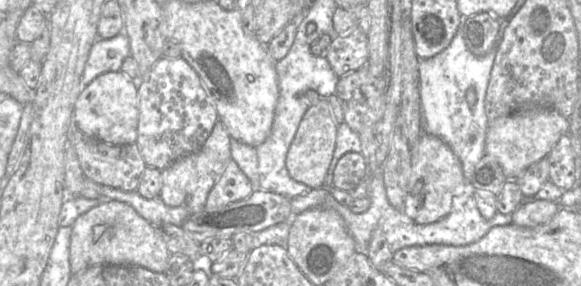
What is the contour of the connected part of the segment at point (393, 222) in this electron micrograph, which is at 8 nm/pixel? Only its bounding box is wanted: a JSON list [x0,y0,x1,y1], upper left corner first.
[291,169,512,255]

